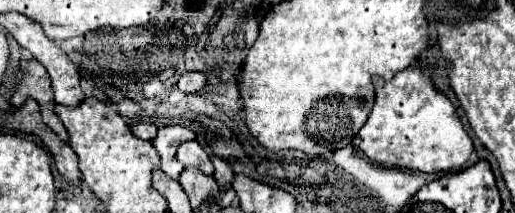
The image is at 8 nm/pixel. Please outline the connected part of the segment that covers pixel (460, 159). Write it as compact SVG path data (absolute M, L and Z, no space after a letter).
M411 66L389 82L373 78L373 86L373 110L351 142L357 150L377 164L425 174L455 174L465 168L473 152L473 140L465 132L455 106L433 86L429 70Z

